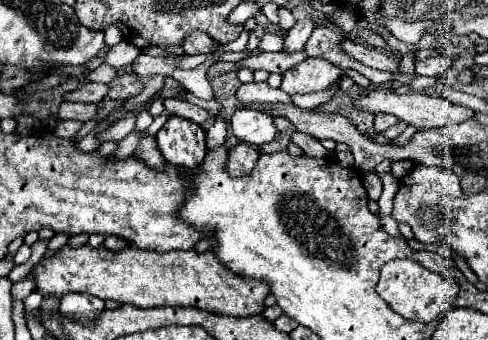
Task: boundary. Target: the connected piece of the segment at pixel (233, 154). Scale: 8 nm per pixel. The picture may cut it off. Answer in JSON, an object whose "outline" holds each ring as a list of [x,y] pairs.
{"outline":[[[237,143],[235,147],[229,149],[227,155],[227,173],[231,177],[245,177],[251,175],[255,163],[259,159],[259,151],[247,143]]]}

